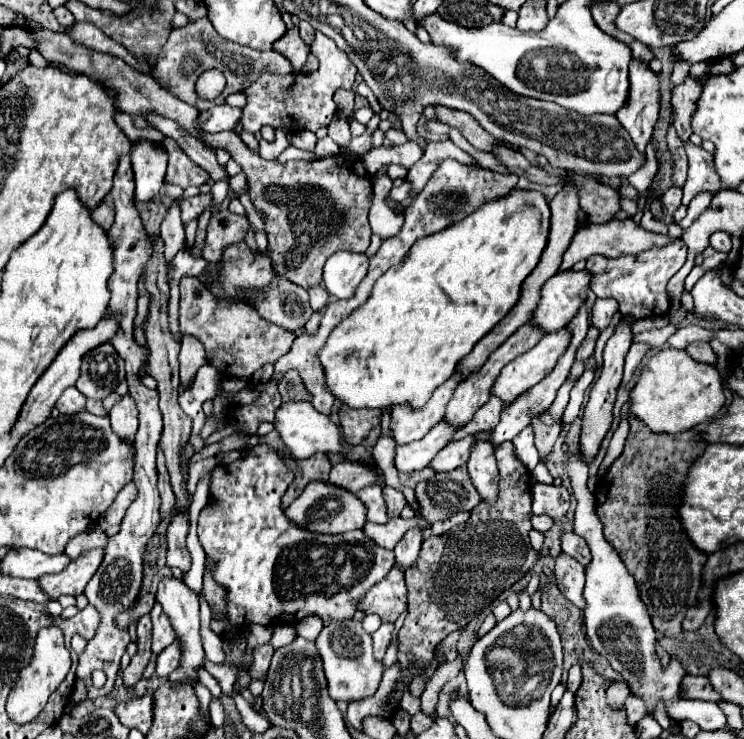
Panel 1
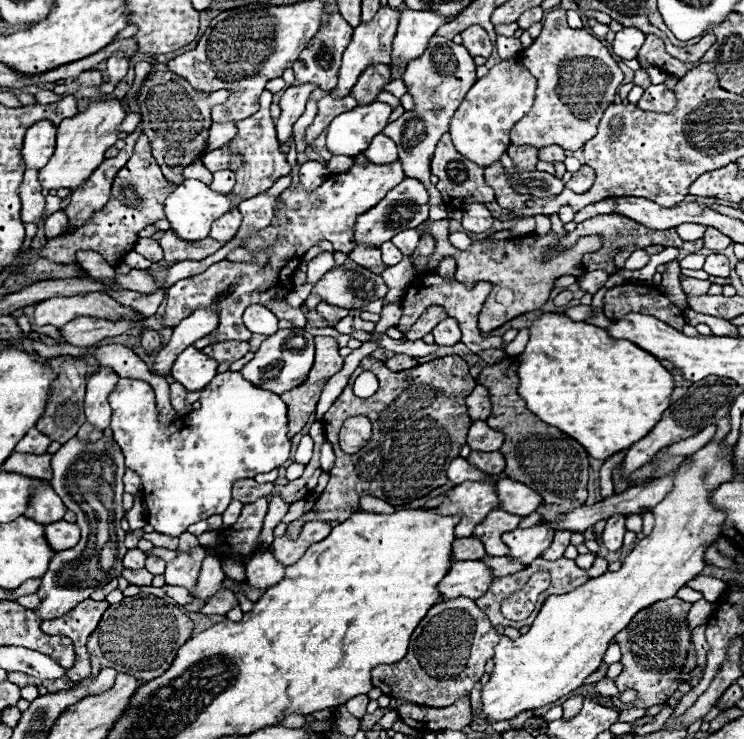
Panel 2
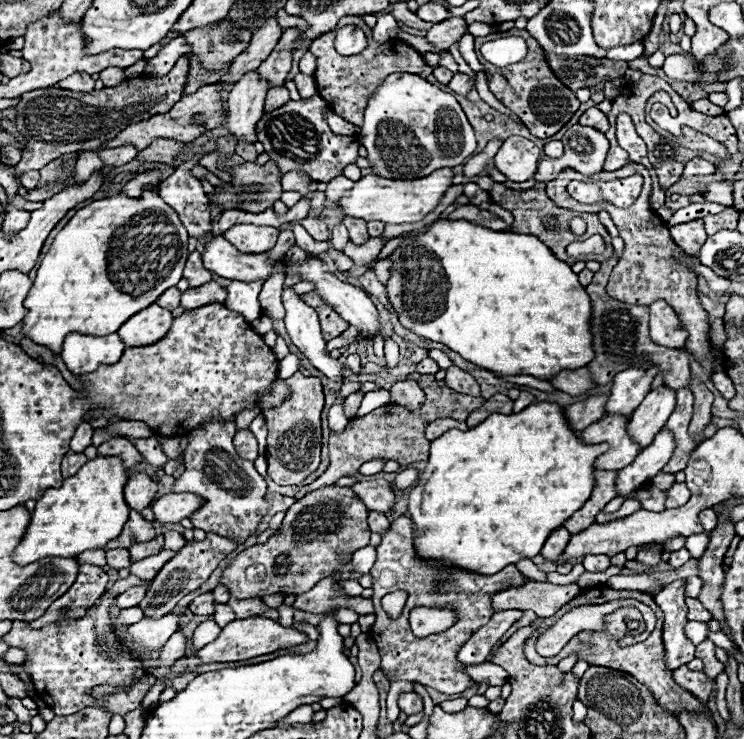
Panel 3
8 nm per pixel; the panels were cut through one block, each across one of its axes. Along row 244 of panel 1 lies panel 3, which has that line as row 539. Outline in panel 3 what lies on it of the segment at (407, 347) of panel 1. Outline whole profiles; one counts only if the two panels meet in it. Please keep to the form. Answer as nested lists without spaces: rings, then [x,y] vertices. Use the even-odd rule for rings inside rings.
[[[538,402],[512,416],[492,414],[468,432],[448,430],[432,440],[428,464],[408,496],[408,516],[418,532],[414,532],[418,558],[482,576],[492,576],[522,558],[534,558],[550,532],[584,506],[594,488],[592,464],[606,450],[608,444],[580,444],[554,402]]]

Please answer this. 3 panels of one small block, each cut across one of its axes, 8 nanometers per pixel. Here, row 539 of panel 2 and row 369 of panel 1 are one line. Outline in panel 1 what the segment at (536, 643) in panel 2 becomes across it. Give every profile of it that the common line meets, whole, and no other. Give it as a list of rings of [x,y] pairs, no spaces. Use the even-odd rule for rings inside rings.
[[[664,348],[658,354],[654,354],[646,368],[642,370],[640,380],[630,390],[632,406],[628,416],[621,420],[616,429],[606,455],[599,467],[598,474],[603,476],[612,462],[623,452],[624,444],[629,433],[628,418],[638,416],[652,432],[666,432],[666,434],[678,434],[684,430],[690,430],[702,422],[712,420],[722,410],[726,398],[724,398],[724,382],[716,366],[702,364],[686,356],[684,350],[676,348]]]

